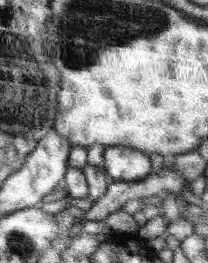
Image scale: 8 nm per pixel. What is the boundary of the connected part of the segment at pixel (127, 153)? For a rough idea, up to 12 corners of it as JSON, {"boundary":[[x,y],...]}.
{"boundary":[[105,147],[114,181],[139,181],[152,171],[147,153]]}

